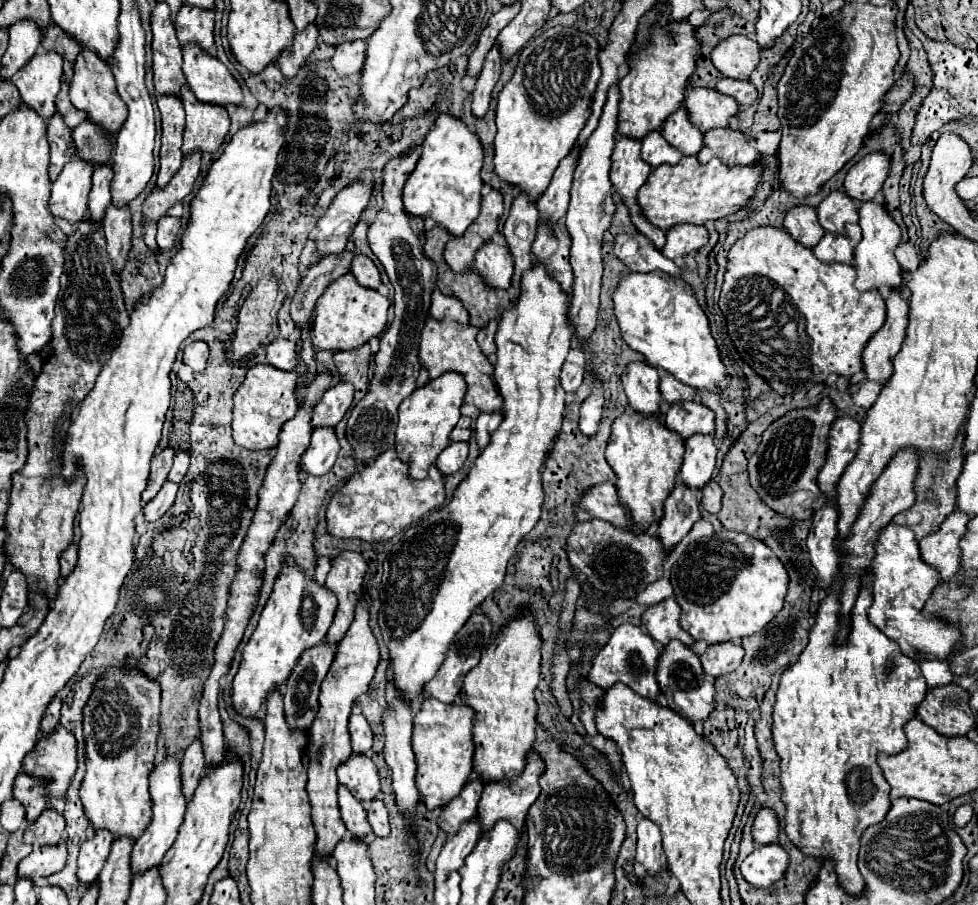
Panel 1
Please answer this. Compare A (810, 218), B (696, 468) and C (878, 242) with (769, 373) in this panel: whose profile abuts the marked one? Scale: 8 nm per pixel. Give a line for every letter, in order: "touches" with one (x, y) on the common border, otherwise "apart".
A: touches (796, 240)
B: apart
C: touches (870, 290)

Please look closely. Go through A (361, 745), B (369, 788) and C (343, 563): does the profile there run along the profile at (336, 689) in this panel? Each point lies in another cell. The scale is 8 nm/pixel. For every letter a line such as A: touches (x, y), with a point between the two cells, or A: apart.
A: touches (349, 734)
B: touches (338, 768)
C: touches (352, 620)

